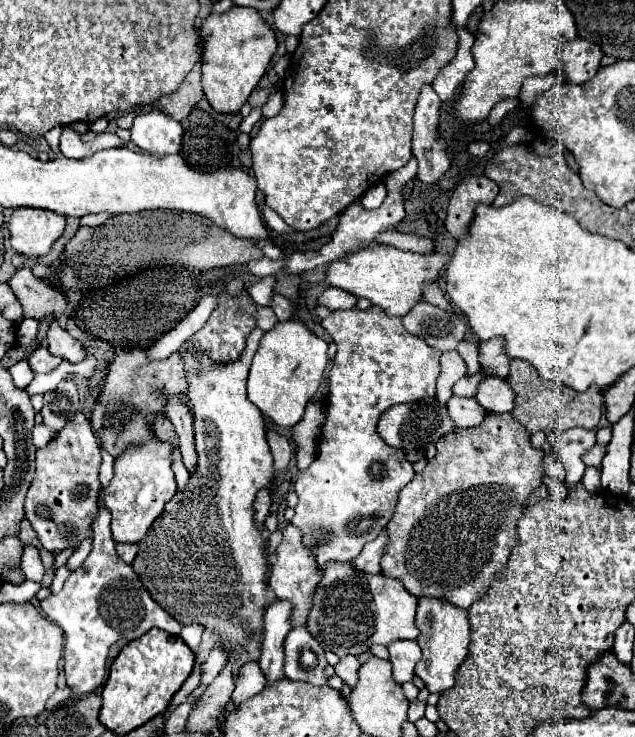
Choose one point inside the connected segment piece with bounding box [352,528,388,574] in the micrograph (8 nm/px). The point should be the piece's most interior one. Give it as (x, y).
(368, 560)

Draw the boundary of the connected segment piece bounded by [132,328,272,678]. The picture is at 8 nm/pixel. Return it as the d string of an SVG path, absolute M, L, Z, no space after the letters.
M254 328L246 340L246 348L242 352L242 356L236 360L236 362L214 362L206 352L202 350L196 350L194 346L186 348L180 352L182 356L182 364L184 364L184 372L186 372L186 382L188 382L188 400L192 404L192 414L194 414L194 432L196 432L196 450L198 450L198 466L196 466L196 476L190 476L188 480L188 486L186 486L186 492L184 494L176 494L172 498L172 504L168 504L168 508L164 508L164 516L160 516L160 520L156 520L156 524L152 524L150 528L150 544L146 542L146 546L150 546L150 556L146 554L138 554L136 560L132 562L132 568L134 572L140 576L144 588L150 592L152 600L156 600L170 616L174 616L178 622L182 624L190 624L190 622L200 622L204 624L206 628L214 630L220 634L220 640L228 640L228 652L232 650L232 646L240 644L240 640L244 640L244 644L248 644L248 652L244 658L240 658L236 662L236 668L234 668L234 678L240 670L240 666L244 666L248 660L258 660L258 650L260 650L260 636L262 636L262 614L264 614L264 608L266 608L266 552L264 552L264 546L266 546L266 538L264 538L264 528L256 528L252 516L254 516L254 508L252 508L252 502L256 498L256 492L260 488L264 488L270 478L272 478L272 454L270 454L270 448L268 448L268 442L266 442L266 422L264 422L264 416L262 412L248 400L246 396L246 376L248 376L248 368L250 368L250 362L252 362L252 356L258 348L258 342L264 334L264 330L260 328Z

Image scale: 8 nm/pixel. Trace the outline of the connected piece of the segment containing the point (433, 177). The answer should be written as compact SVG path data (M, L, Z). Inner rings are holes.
M424 84L418 94L418 104L414 112L414 136L412 154L418 160L418 178L432 186L450 168L450 158L444 150L442 140L436 134L438 128L438 108L440 98L432 84Z

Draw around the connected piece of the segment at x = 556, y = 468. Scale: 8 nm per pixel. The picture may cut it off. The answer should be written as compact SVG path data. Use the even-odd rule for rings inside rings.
M549 451L545 452L545 456L543 458L543 469L545 474L549 477L554 475L558 475L562 471L562 481L565 481L565 470L562 465L554 460Z

